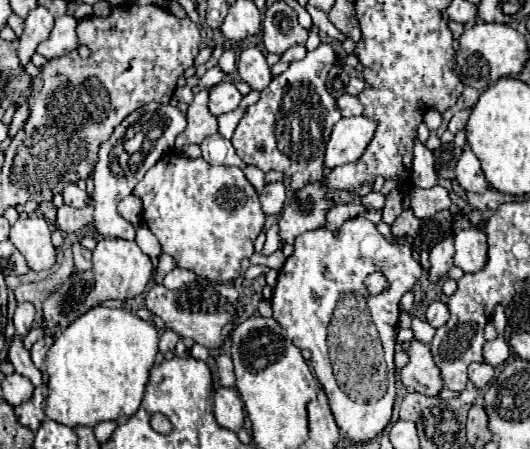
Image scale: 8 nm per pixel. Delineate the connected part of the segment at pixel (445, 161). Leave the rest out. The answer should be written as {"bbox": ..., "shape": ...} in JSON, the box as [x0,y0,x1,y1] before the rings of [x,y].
{"bbox":[434,144,464,180],"shape":[[[442,144],[436,152],[434,152],[434,156],[436,156],[436,166],[438,166],[438,174],[442,176],[442,178],[448,178],[448,180],[452,180],[454,178],[454,168],[456,168],[456,162],[458,162],[458,158],[460,158],[460,154],[462,154],[464,150],[460,148],[460,146],[456,146],[456,144]]]}

